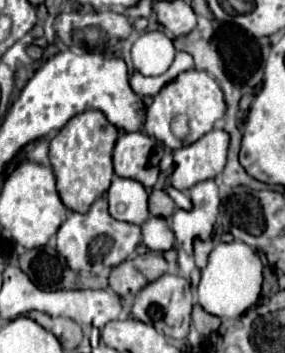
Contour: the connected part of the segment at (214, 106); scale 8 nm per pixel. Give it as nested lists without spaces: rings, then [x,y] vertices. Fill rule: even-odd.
[[[189,69],[185,73],[181,73],[173,83],[165,85],[159,95],[155,95],[153,105],[147,109],[147,119],[145,119],[145,133],[151,135],[153,139],[157,139],[159,143],[163,143],[169,149],[179,149],[185,143],[193,143],[199,137],[203,137],[205,133],[209,133],[215,127],[215,121],[219,121],[225,115],[225,99],[223,99],[223,91],[217,85],[217,81],[205,73],[205,71],[197,71],[197,69]],[[177,115],[185,115],[187,117],[187,125],[189,125],[189,133],[183,139],[177,139],[171,131],[171,123]]]

